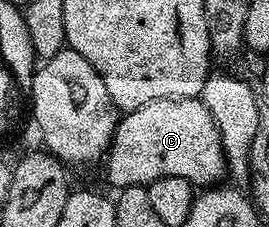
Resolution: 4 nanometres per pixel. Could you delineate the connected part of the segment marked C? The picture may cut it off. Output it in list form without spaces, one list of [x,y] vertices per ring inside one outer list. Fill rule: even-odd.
[[[201,97],[161,98],[123,113],[119,117],[117,128],[114,129],[114,138],[110,141],[108,157],[105,162],[106,178],[114,185],[114,188],[124,186],[147,187],[151,182],[160,180],[164,176],[180,176],[184,180],[194,183],[195,187],[206,188],[211,184],[221,183],[228,174],[216,120],[209,114],[209,110],[202,102]]]

